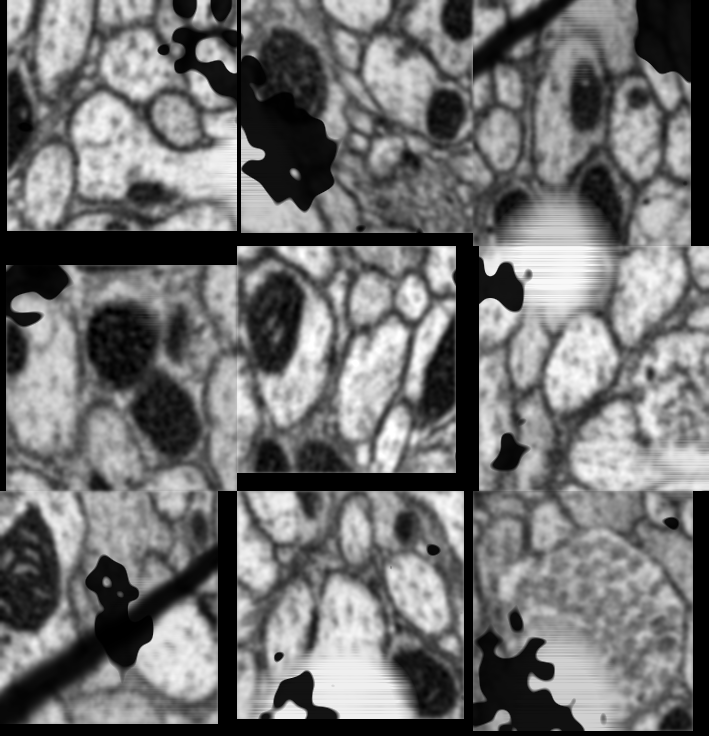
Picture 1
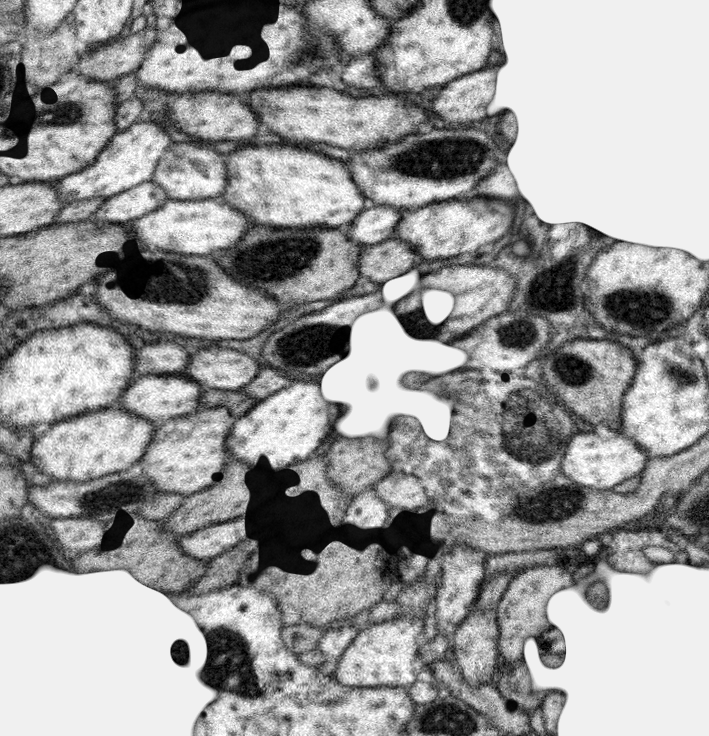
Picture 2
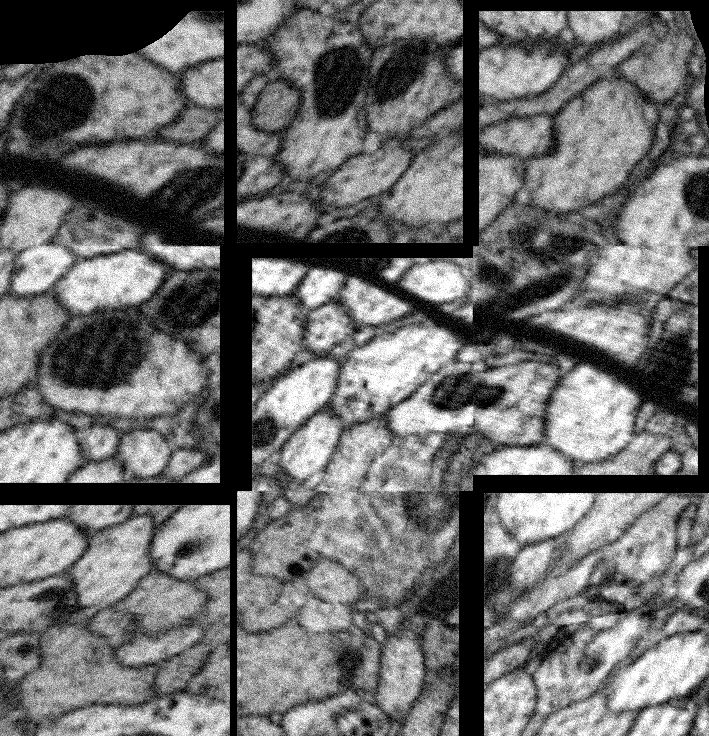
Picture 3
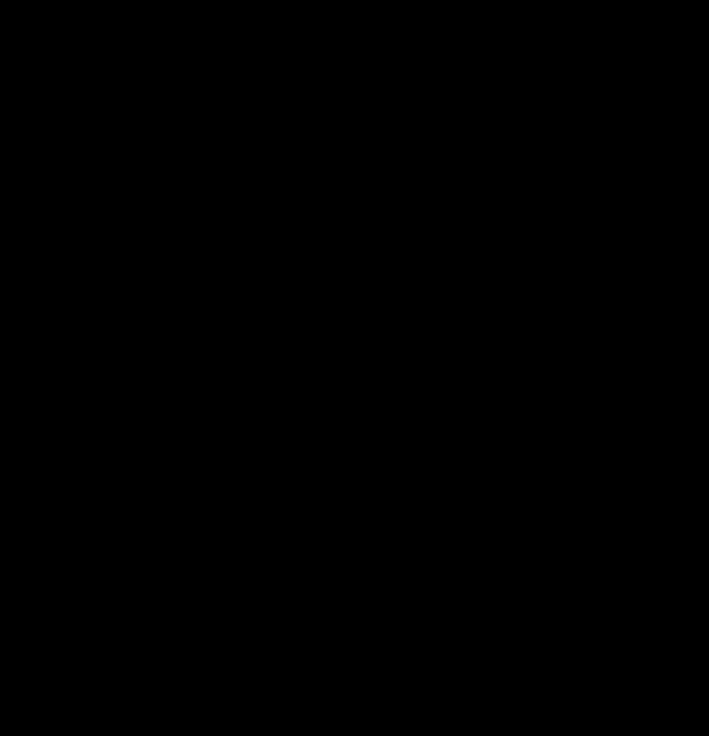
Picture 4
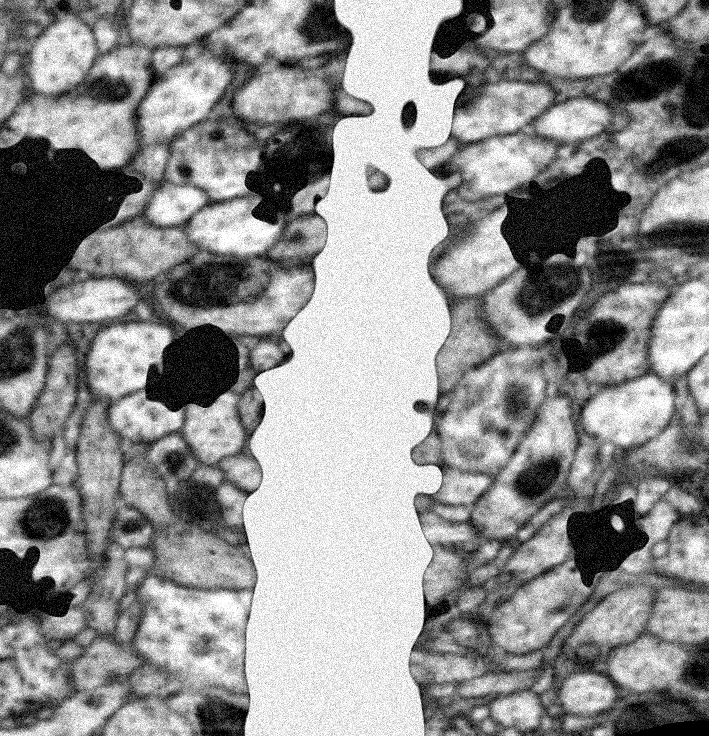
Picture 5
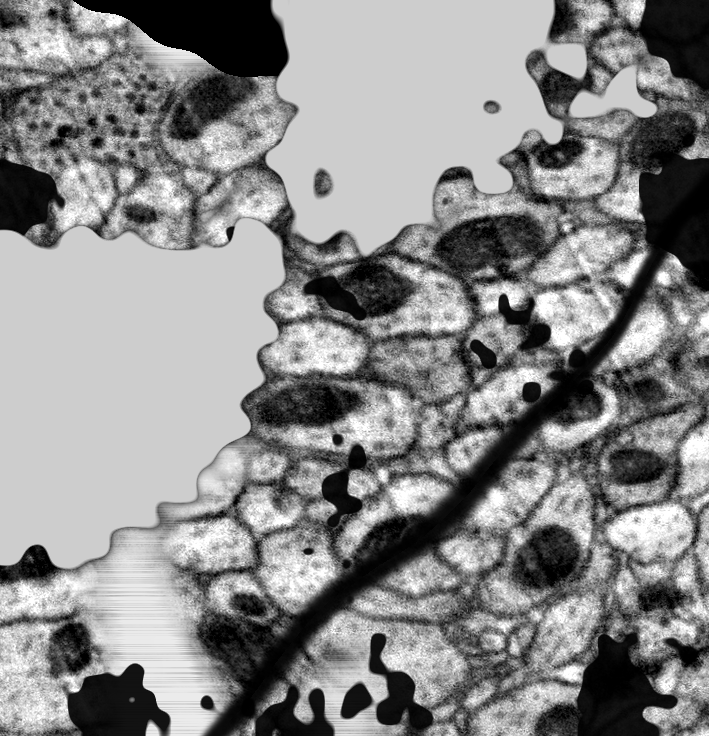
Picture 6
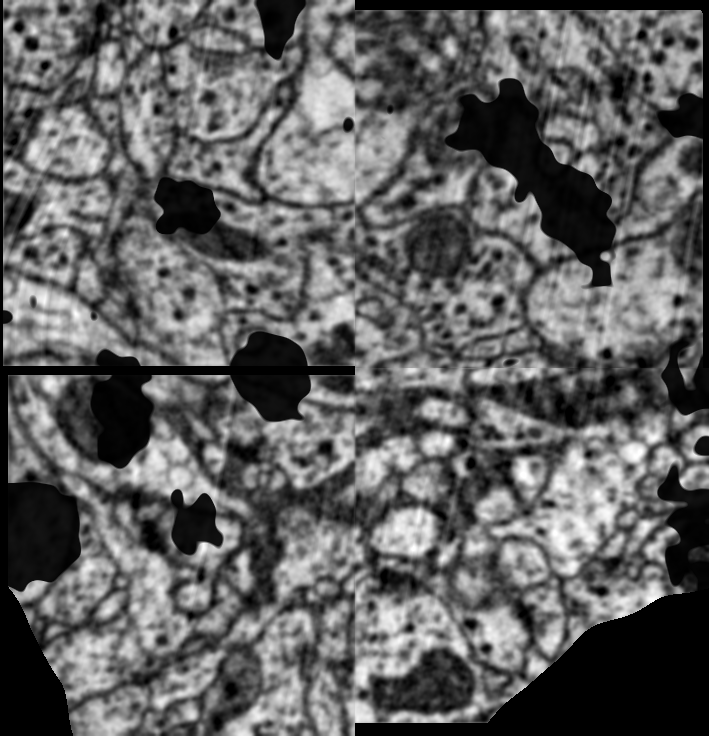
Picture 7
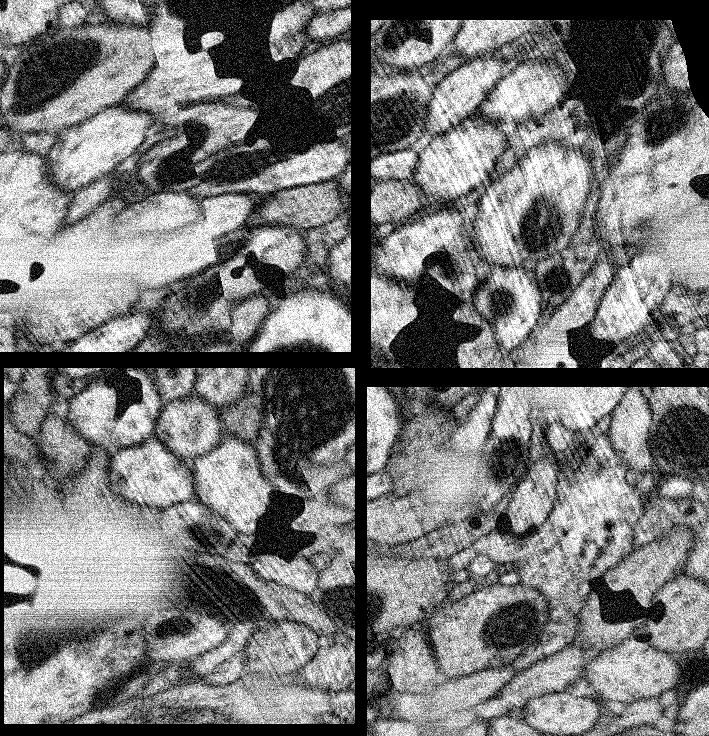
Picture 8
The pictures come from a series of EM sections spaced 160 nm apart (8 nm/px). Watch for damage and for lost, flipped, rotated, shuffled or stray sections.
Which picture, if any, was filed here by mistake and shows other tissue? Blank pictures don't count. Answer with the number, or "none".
7

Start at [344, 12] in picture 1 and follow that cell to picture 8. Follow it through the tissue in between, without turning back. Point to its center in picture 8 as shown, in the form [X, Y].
[593, 396]

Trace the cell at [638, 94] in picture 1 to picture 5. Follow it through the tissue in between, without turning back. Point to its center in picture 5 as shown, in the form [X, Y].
[248, 227]

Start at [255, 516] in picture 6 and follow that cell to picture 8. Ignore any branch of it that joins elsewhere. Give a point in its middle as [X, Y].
[184, 429]

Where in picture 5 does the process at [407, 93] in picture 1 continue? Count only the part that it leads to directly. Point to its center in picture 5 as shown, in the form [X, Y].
[696, 316]

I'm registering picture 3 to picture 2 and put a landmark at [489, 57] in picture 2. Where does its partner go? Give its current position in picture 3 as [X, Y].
[350, 151]

